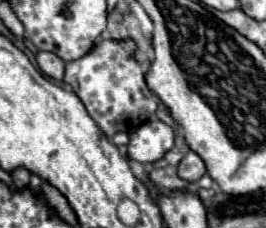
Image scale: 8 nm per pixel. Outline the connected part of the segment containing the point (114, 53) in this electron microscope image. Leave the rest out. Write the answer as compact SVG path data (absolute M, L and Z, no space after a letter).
M103 40L91 52L67 64L65 82L73 88L73 92L81 98L89 116L97 122L103 134L113 136L115 132L131 132L139 124L143 124L155 110L157 98L145 84L145 70L133 58L135 44L133 40L117 42Z

